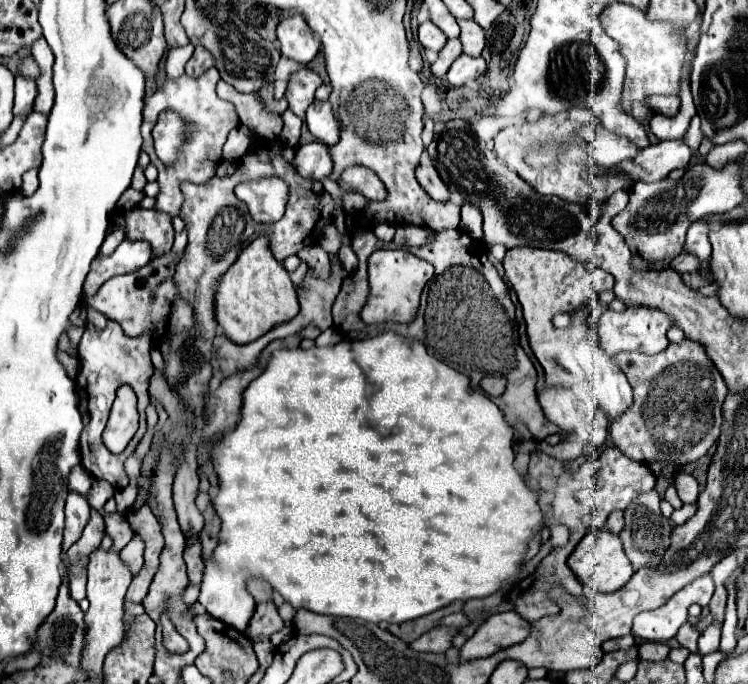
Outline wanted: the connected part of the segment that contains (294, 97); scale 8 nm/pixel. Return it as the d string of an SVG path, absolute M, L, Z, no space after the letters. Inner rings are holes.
M298 70L290 76L288 88L286 88L286 100L288 100L288 108L300 116L304 120L304 112L306 108L312 104L314 100L314 92L316 88L322 84L320 76L314 74L312 70Z

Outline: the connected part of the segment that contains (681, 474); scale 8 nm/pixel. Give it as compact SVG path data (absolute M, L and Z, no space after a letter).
M674 466L674 486L678 490L678 496L680 500L686 504L686 502L696 502L698 500L698 482L692 474L684 472L680 466Z

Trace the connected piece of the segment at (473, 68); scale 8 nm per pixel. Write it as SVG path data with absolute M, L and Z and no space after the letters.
M460 54L460 58L456 58L446 74L446 80L452 86L464 86L468 80L478 78L480 74L484 74L486 70L486 60L480 58L472 58L468 54Z

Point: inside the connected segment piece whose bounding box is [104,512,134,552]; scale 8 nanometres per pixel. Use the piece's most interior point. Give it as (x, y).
(116, 525)

